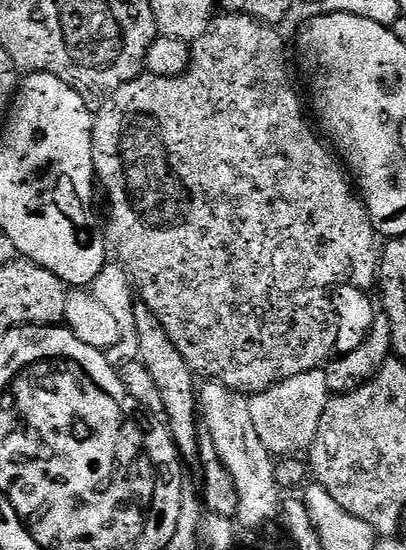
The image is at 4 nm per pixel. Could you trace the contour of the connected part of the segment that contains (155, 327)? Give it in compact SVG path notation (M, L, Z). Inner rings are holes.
M145 302L134 303L133 314L135 328L138 331L139 361L145 365L147 372L151 372L151 380L155 380L155 388L159 388L159 396L163 398L163 408L165 409L163 418L168 425L169 435L173 438L173 443L182 459L193 458L197 454L197 430L199 434L199 386L198 383L193 383L195 381L193 369L183 360L179 350L171 344L171 338L167 336L167 332L159 324L155 314L147 308Z

